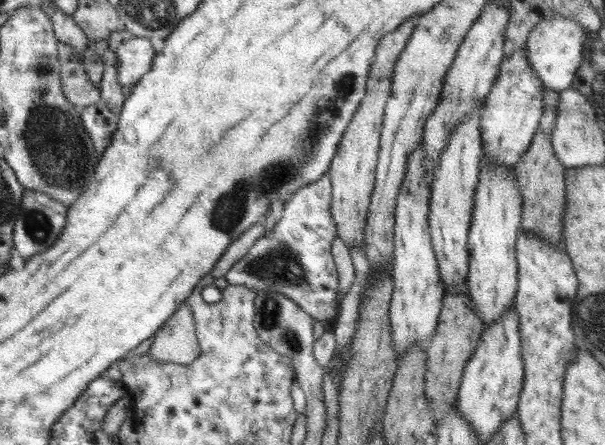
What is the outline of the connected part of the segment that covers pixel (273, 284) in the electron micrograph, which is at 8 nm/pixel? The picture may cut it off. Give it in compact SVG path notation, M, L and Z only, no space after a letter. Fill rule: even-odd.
M326 173L318 181L290 195L284 203L282 217L272 231L258 238L250 251L224 275L230 285L286 296L307 311L308 315L320 320L325 331L332 330L340 309L336 301L340 283L331 255L331 246L337 237L331 212L331 189L331 179Z

